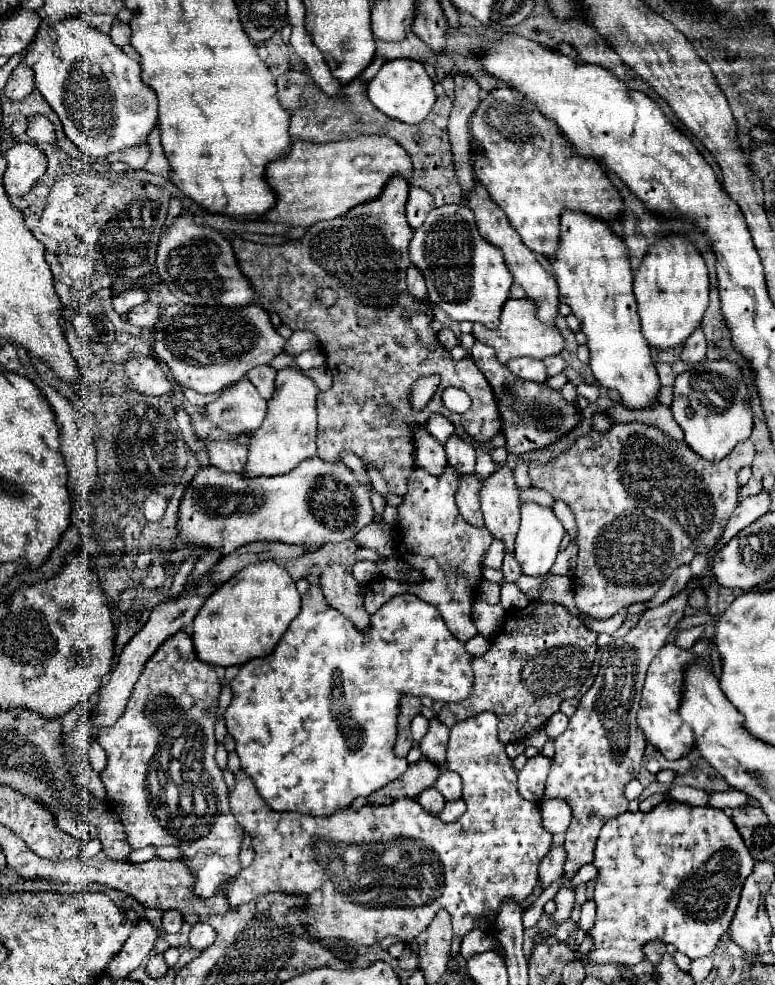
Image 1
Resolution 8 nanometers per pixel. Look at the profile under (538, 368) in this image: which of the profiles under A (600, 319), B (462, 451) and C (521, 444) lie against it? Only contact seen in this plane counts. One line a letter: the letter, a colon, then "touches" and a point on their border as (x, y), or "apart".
A: apart
B: apart
C: touches (522, 377)

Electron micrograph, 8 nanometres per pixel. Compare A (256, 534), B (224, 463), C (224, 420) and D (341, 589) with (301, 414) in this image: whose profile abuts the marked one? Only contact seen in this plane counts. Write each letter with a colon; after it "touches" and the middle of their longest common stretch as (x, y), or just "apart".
A: touches (277, 474)
B: touches (246, 458)
C: touches (261, 422)
D: apart

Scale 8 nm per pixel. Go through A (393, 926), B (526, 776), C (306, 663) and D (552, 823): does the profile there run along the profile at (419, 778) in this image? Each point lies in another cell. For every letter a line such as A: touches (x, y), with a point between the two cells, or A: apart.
A: touches (391, 802)
B: apart
C: touches (389, 782)
D: apart

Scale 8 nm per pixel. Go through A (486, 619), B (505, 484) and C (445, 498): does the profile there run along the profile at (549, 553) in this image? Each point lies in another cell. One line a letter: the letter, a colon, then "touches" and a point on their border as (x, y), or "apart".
A: apart
B: touches (518, 527)
C: apart

